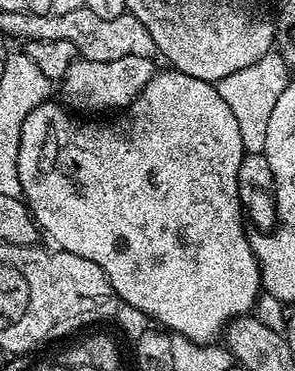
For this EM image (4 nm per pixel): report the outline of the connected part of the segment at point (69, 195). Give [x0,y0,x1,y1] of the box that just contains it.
[19,70,262,344]

